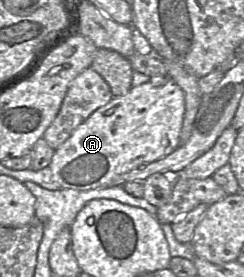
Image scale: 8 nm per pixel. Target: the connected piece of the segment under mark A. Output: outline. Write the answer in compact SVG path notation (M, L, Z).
M168 76L150 77L148 82L131 87L126 94L113 97L107 104L96 109L54 151L49 165L53 180L65 189L90 190L112 186L112 181L119 175L176 150L180 145L184 114L185 95L177 83Z

